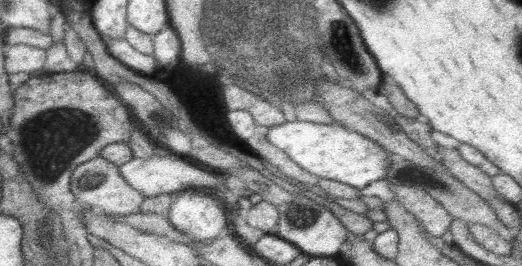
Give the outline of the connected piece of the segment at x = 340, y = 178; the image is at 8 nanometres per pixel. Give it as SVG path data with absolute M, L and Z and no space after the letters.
M293 121L293 123L273 125L265 137L269 145L277 147L295 165L299 165L307 173L313 173L319 179L337 181L337 183L343 183L343 185L349 185L361 191L371 181L385 179L387 175L387 167L389 167L387 155L389 153L385 153L371 139L359 133L353 133L341 125L329 127L329 125L315 125L307 121Z

